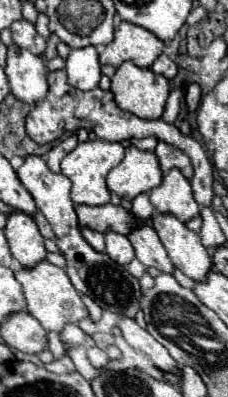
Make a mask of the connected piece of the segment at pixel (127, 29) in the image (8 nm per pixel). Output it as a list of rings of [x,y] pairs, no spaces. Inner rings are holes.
[[[121,22],[115,28],[113,42],[103,46],[99,54],[99,62],[117,68],[125,60],[131,60],[139,68],[149,68],[163,52],[163,46],[165,44],[149,30],[131,22]]]

